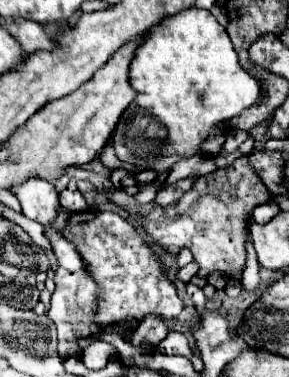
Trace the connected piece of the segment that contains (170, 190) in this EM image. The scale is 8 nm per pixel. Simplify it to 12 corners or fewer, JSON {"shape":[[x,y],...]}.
{"shape":[[186,177],[156,195],[154,203],[174,205],[198,177]]}

